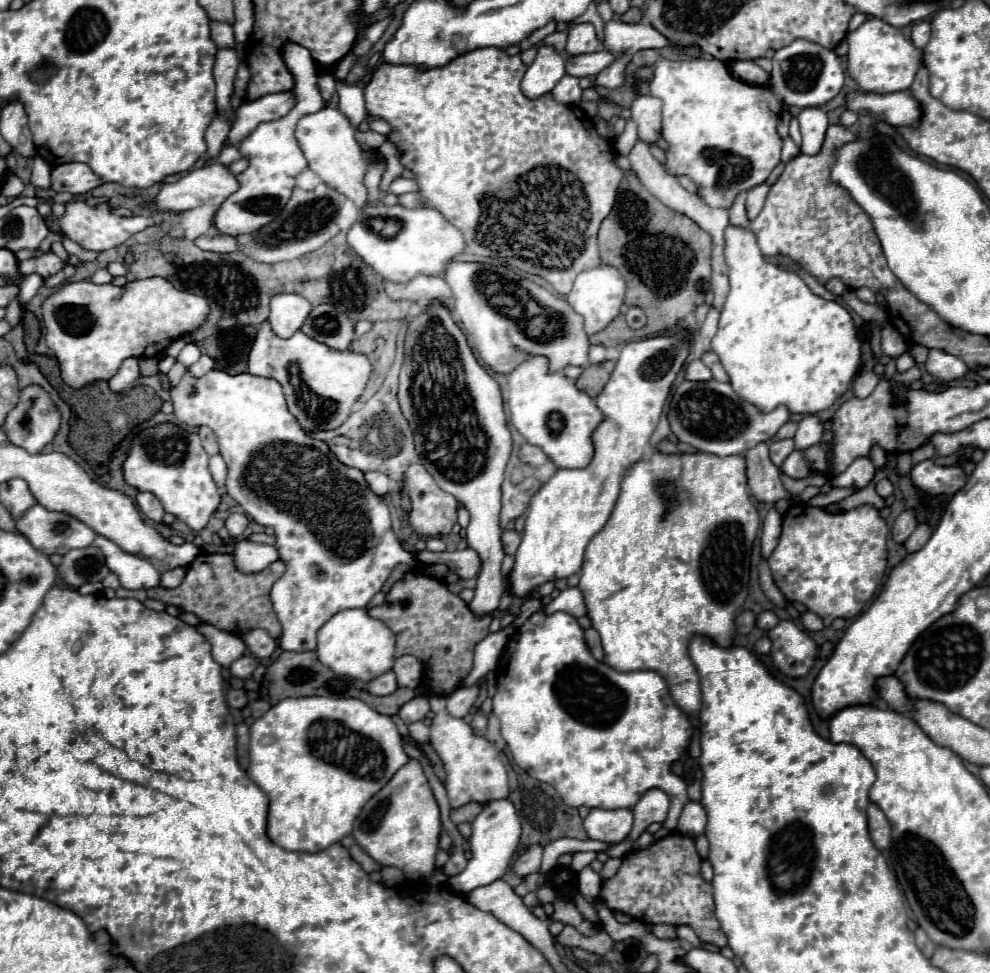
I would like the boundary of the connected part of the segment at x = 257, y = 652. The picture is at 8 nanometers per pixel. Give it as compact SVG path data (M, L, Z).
M250 630L248 634L242 636L242 640L246 642L248 650L252 650L252 654L256 658L270 658L274 654L274 650L278 648L276 640L270 638L264 630Z

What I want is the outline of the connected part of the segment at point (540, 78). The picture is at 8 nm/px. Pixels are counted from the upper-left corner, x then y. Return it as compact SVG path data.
M540 46L536 60L528 66L522 78L520 88L526 98L540 98L548 94L564 74L564 58L554 48Z

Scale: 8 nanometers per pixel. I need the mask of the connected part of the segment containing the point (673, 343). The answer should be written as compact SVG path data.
M682 328L672 336L650 336L624 344L618 364L596 398L604 420L592 434L594 456L586 468L560 468L530 500L526 510L526 526L522 544L516 552L510 588L516 596L528 596L536 586L576 574L584 564L588 542L608 522L626 468L644 456L654 428L662 416L670 388L684 364L678 364L678 354L688 356L690 330Z

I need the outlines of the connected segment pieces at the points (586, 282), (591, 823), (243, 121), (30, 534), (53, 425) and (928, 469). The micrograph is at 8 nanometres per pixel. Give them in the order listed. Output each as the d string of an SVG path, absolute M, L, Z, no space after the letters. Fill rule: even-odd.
M602 264L598 268L580 272L566 300L584 318L584 330L590 336L590 334L604 330L620 314L620 306L624 304L624 292L626 292L626 284L624 284L622 274L616 268Z
M592 808L584 818L584 828L590 838L610 844L622 842L632 828L632 810L602 810Z
M294 92L268 94L252 102L242 102L242 106L236 110L236 122L232 124L232 130L228 134L228 144L242 142L260 122L278 120L286 116L294 104Z
M34 504L30 506L18 520L16 520L16 530L20 534L24 534L30 544L40 550L42 554L50 556L50 554L66 554L68 550L74 550L74 548L86 548L94 542L96 538L96 532L92 528L88 528L84 522L80 522L78 518L70 516L70 514L64 514L64 512L54 512L54 510L48 510L40 504Z
M28 384L26 388L20 390L20 400L10 410L2 430L14 446L20 446L30 454L38 454L44 450L46 444L50 444L56 438L56 434L60 430L60 422L62 422L62 414L58 410L58 406L54 404L52 396L42 386Z
M924 460L910 470L910 478L914 488L918 488L924 496L954 496L958 490L966 486L968 476L960 466L936 466L932 460Z

